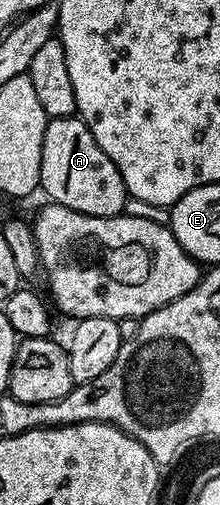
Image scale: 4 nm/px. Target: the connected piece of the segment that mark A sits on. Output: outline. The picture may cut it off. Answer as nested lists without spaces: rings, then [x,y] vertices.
[[[76,116],[49,119],[42,142],[40,188],[51,203],[91,216],[119,216],[125,211],[124,200],[129,199],[122,174],[118,174],[94,134],[90,134],[83,120]]]

